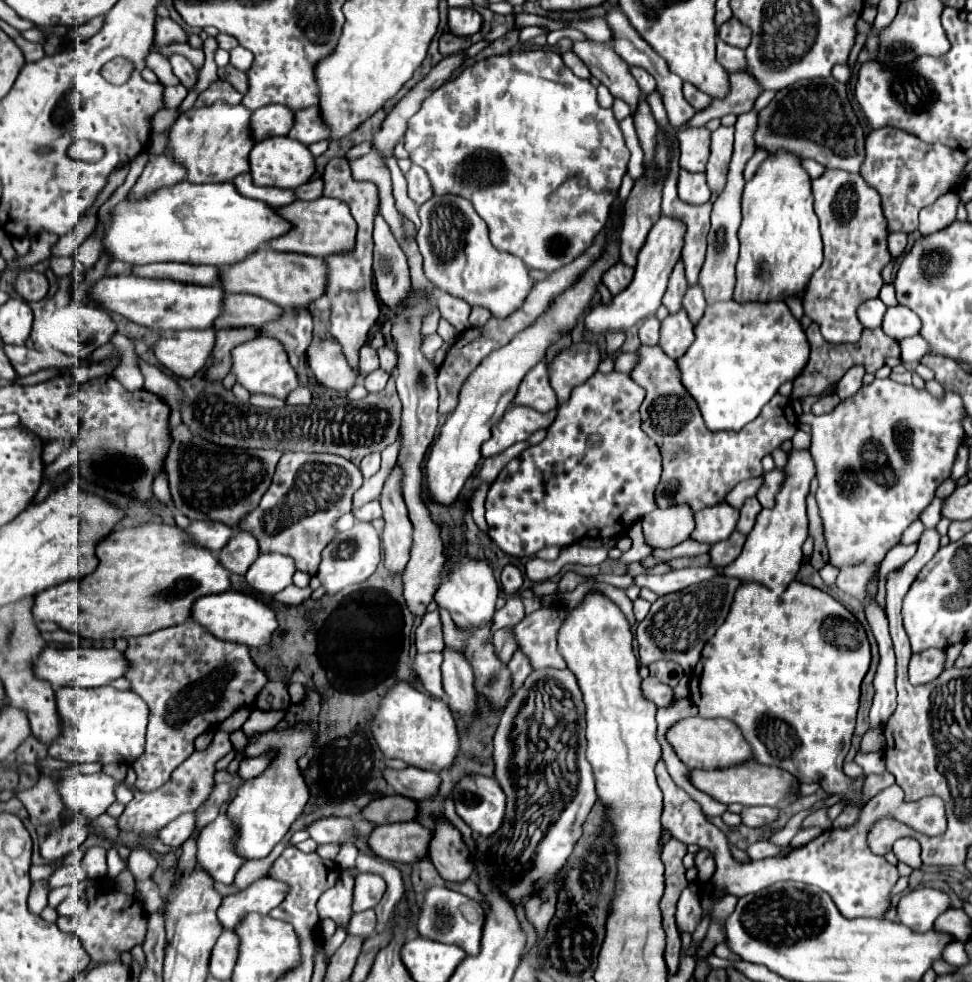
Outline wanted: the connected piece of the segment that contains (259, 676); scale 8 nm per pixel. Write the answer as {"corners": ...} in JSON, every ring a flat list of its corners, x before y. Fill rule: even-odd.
{"corners":[[193,619,149,635,131,637,125,655,131,659,131,671,127,673,131,689,151,711,145,751,133,763,139,791,155,791,167,783,171,771,195,751,193,741,225,721,235,707,253,703,267,683,267,675,253,663,249,647,217,639]]}

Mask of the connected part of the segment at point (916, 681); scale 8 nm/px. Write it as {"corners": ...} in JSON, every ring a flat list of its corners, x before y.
{"corners":[[927,649,923,653,915,653,909,661,909,681,913,685,923,685,933,681,943,671,945,651]]}

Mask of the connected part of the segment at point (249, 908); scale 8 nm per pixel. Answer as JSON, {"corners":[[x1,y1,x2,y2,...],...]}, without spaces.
{"corners":[[263,877,249,885,245,891,223,897,223,903,219,907,219,923,225,929,237,929,237,923,249,913,261,913,267,915,271,909,275,909,287,895,287,885,269,877]]}

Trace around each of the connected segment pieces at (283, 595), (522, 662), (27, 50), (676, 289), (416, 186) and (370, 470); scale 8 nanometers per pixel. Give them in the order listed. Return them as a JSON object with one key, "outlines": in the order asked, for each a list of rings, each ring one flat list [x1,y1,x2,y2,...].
{"outlines":[[[289,585,289,587,285,587,285,591,281,591,281,593,277,593,273,599,275,601,279,601,279,603,283,603,283,605,289,605,289,607,295,607,295,605,299,605,299,603,303,603,307,597,311,595,311,589,309,587,305,587,305,589,301,589,301,587,295,587,295,585]],[[515,651,513,659,507,663,509,671,511,671,511,691,515,693,517,687,521,687,521,683,529,677,531,673,531,665,527,661,527,657,521,651]],[[23,37,15,39,15,43,19,45,19,49,23,51,23,55,25,55,27,61,39,61,39,59,45,57,45,51,43,51,43,45,41,43,29,43]],[[679,259,671,271,669,285,667,285,667,291,663,295,663,305,669,309,669,313,675,313,681,309,681,299,683,299,685,289,687,289,685,267,683,267,683,259]],[[411,165,411,169,405,173,405,179,409,183,409,197,417,203,423,205,427,199,431,199,433,195,433,187,429,183,429,177,425,175,425,171,417,165]],[[371,453,371,455,367,455,367,457,361,459,359,469,361,469,363,477,369,479,369,477,373,477,373,475,379,471,379,465,381,465,381,457,379,457,379,453]]]}

